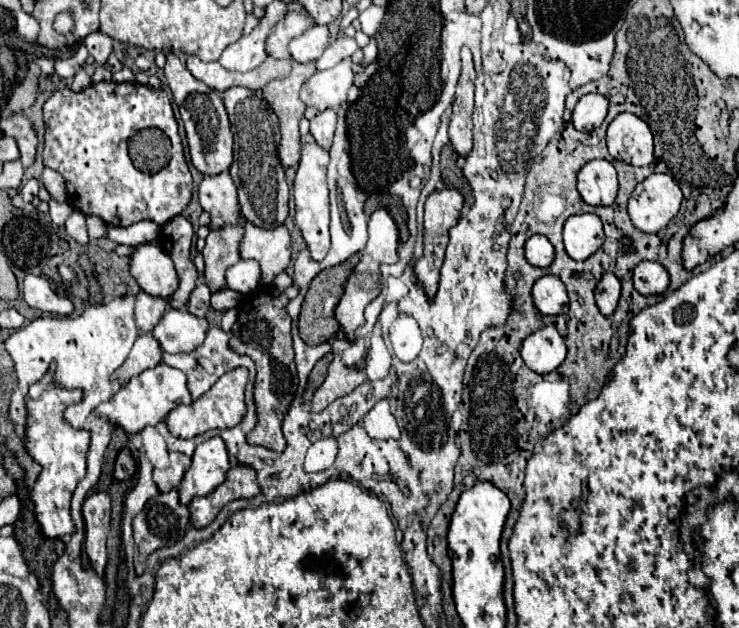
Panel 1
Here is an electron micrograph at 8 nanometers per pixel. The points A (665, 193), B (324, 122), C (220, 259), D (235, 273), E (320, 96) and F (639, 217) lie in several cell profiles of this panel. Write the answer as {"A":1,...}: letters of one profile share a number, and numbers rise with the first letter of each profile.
{"A":1,"B":2,"C":3,"D":4,"E":5,"F":1}

